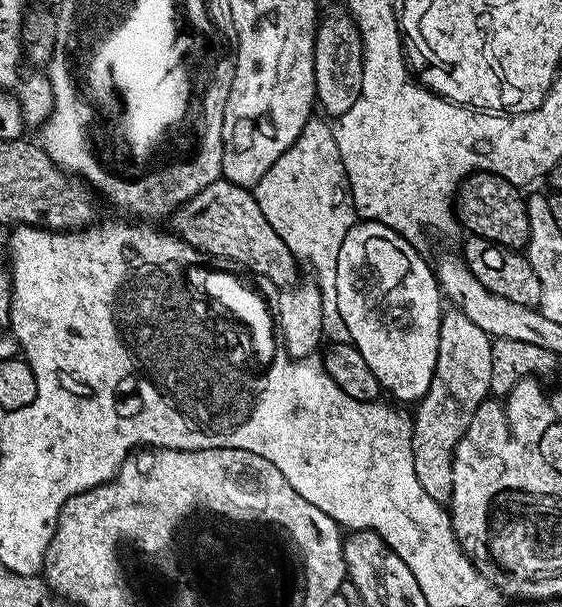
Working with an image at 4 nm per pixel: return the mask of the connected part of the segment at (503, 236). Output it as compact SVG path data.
M474 172L466 181L462 182L457 194L459 209L463 212L463 221L471 228L470 232L476 237L489 239L494 245L501 245L504 249L522 250L529 239L529 215L527 214L527 203L520 186L509 183L496 173Z

